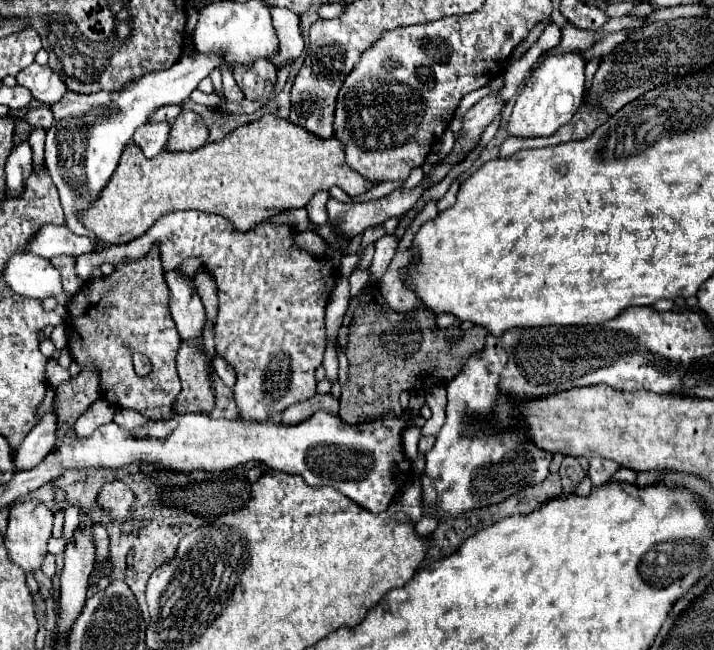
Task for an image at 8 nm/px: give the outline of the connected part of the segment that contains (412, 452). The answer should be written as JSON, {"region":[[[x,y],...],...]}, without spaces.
{"region":[[[410,427],[404,433],[404,449],[406,455],[410,455],[412,459],[418,455],[418,441],[420,441],[420,427]]]}

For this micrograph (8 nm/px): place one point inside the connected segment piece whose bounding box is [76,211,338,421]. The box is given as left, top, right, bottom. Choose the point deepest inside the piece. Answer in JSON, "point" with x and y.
{"point":[270,327]}

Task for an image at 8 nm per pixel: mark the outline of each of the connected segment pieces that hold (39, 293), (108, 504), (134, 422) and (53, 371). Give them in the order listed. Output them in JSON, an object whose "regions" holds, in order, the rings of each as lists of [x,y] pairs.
{"regions":[[[[14,255],[6,267],[4,281],[10,285],[10,289],[14,289],[14,293],[20,293],[24,297],[54,297],[60,305],[70,303],[70,295],[66,295],[62,289],[60,271],[50,263],[50,259],[44,259],[40,255]]],[[[112,481],[112,483],[106,483],[104,489],[102,489],[102,495],[100,495],[100,503],[104,509],[108,509],[108,513],[116,519],[124,519],[126,513],[130,509],[134,509],[134,503],[136,503],[136,497],[132,495],[132,491],[120,483],[120,481]]],[[[116,409],[114,421],[124,429],[136,429],[136,427],[146,425],[146,417],[140,415],[138,411],[132,411],[132,409]]],[[[48,359],[46,363],[46,377],[49,384],[58,386],[63,381],[69,381],[71,375],[68,370],[63,369],[57,361]]]]}

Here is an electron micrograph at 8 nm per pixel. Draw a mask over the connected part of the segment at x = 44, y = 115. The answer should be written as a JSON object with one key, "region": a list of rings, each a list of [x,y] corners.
{"region":[[[40,105],[40,107],[34,107],[34,109],[30,109],[30,111],[28,111],[26,121],[28,121],[32,127],[42,127],[42,129],[48,129],[48,127],[52,125],[54,117],[52,117],[50,107]]]}

